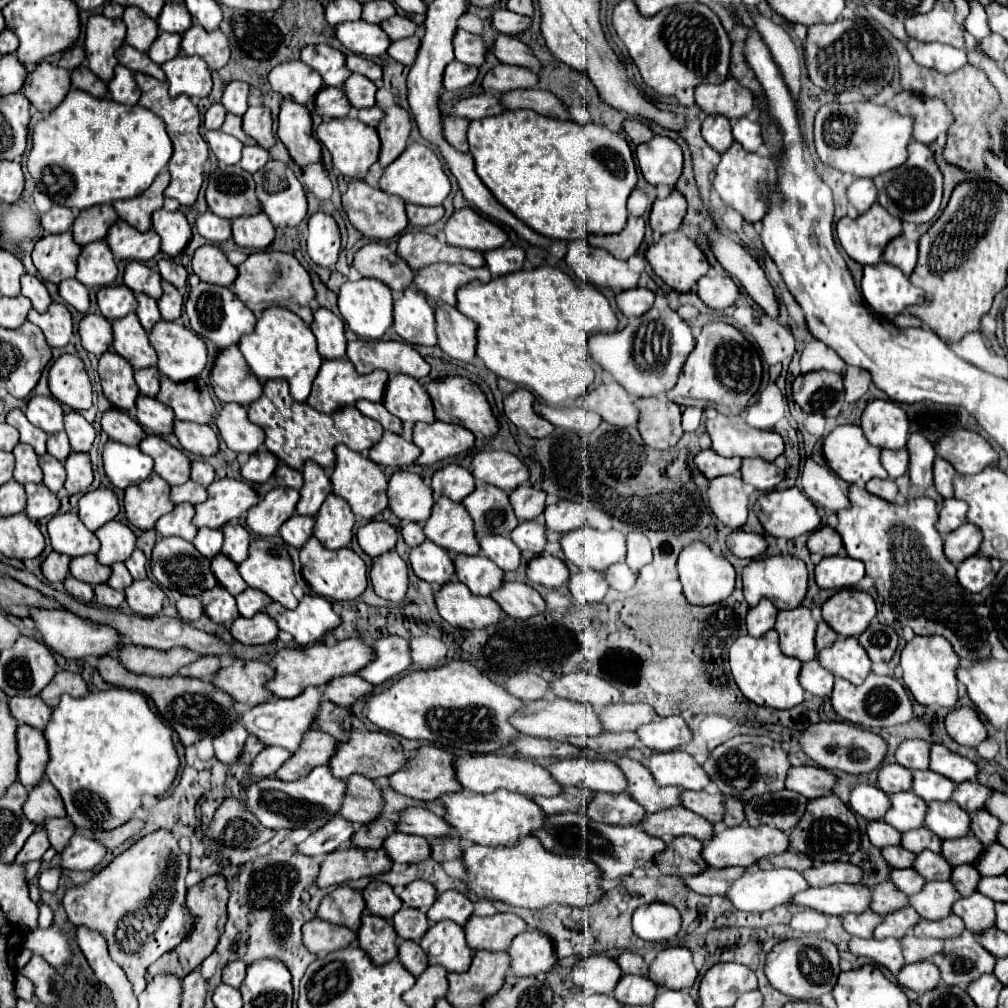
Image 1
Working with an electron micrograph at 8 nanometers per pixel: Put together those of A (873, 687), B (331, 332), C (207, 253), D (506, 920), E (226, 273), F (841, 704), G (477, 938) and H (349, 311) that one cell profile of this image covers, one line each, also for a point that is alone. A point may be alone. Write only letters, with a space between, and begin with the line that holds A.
A F
B
C E
D G
H

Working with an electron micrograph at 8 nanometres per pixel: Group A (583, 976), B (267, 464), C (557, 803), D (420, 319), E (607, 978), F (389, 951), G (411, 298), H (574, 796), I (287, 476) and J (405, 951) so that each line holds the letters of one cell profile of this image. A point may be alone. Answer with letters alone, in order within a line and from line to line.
A E
B
C H
D G
F
I
J

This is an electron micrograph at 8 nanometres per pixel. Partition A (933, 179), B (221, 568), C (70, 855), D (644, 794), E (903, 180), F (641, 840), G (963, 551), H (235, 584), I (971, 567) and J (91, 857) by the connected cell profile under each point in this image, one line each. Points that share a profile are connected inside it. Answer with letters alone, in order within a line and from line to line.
A E
B H
C J
D
F
G
I

